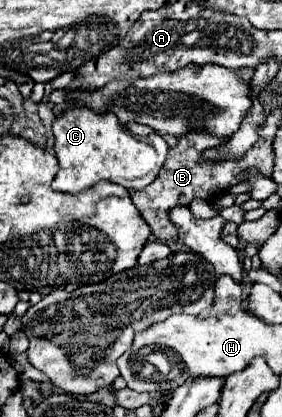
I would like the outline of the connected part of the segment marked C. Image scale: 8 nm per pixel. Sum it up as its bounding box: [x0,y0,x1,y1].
[51,107,167,193]

